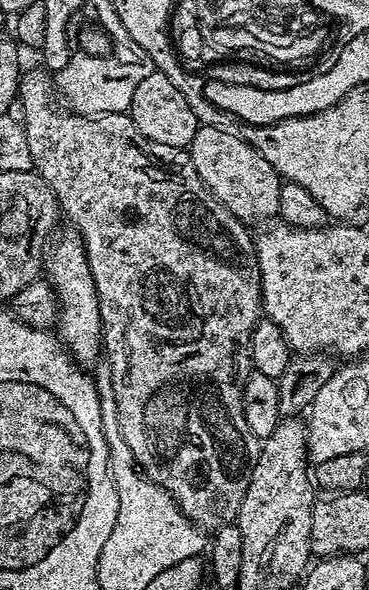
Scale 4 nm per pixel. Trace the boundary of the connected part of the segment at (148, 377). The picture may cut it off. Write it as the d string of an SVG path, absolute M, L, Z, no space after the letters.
M46 70L22 72L19 81L18 106L23 106L21 122L23 132L29 141L29 154L33 157L33 169L47 182L55 194L62 214L71 218L74 230L83 238L89 257L89 269L93 273L93 285L97 289L97 301L103 322L103 351L105 361L111 366L113 377L113 397L117 399L117 413L121 421L121 437L133 453L139 470L164 487L173 501L189 517L189 521L207 533L214 533L220 527L234 524L239 518L241 501L245 501L245 489L249 489L251 468L257 454L257 440L245 421L243 412L243 382L253 368L249 348L251 331L259 324L263 305L263 290L259 277L259 262L255 256L253 235L248 228L229 209L222 207L213 193L201 181L191 160L190 150L173 145L160 145L149 141L137 125L133 125L130 114L118 111L104 115L76 115L70 110L55 108L53 98L53 79Z

